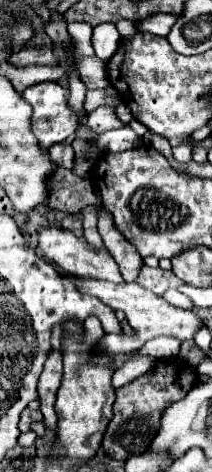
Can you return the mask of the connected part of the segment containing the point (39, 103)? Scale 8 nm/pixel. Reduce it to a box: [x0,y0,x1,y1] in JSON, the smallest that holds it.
[23,82,87,150]

